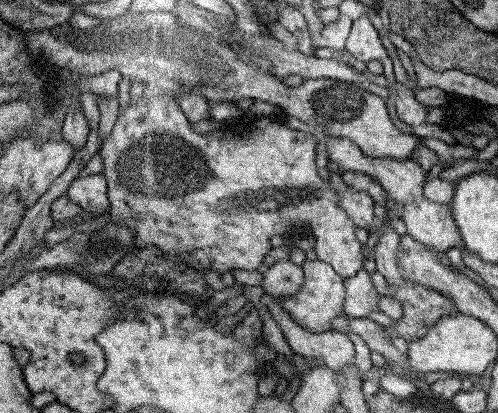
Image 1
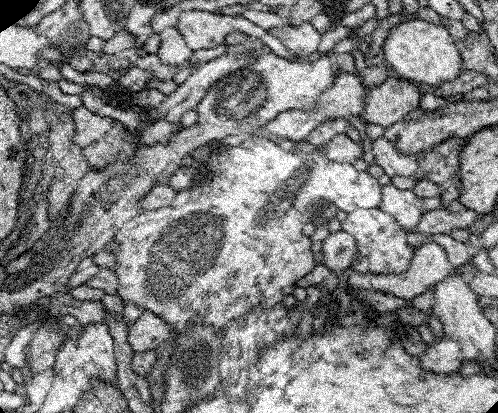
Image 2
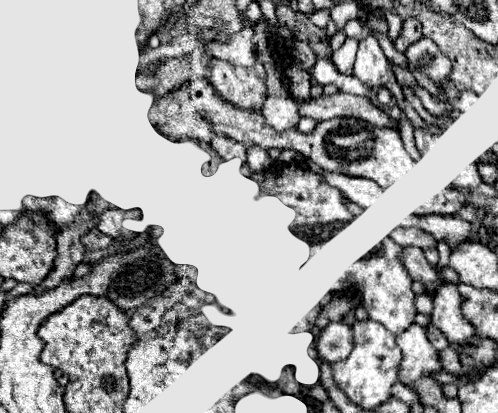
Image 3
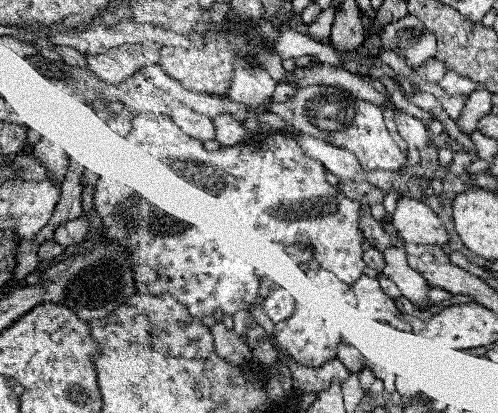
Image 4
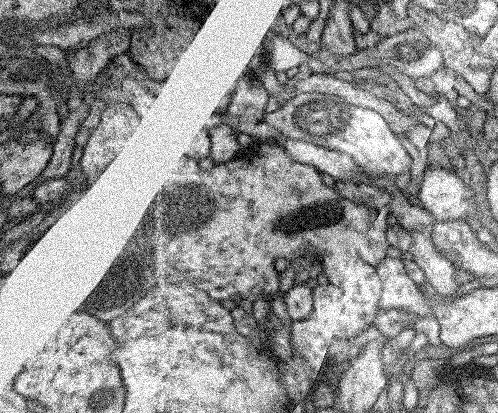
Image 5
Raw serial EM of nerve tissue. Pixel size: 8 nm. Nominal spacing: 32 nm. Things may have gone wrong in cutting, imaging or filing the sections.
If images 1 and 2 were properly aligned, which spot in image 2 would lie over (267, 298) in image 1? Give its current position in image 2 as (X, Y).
(342, 278)

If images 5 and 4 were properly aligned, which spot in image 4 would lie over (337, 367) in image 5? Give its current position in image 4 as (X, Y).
(305, 396)

